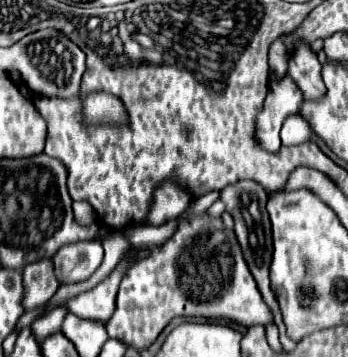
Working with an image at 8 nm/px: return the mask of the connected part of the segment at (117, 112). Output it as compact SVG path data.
M104 92L90 94L84 100L84 116L86 116L88 124L92 124L92 122L96 122L96 124L100 124L100 122L122 124L126 120L122 102L118 98L112 98L110 94L104 94Z

